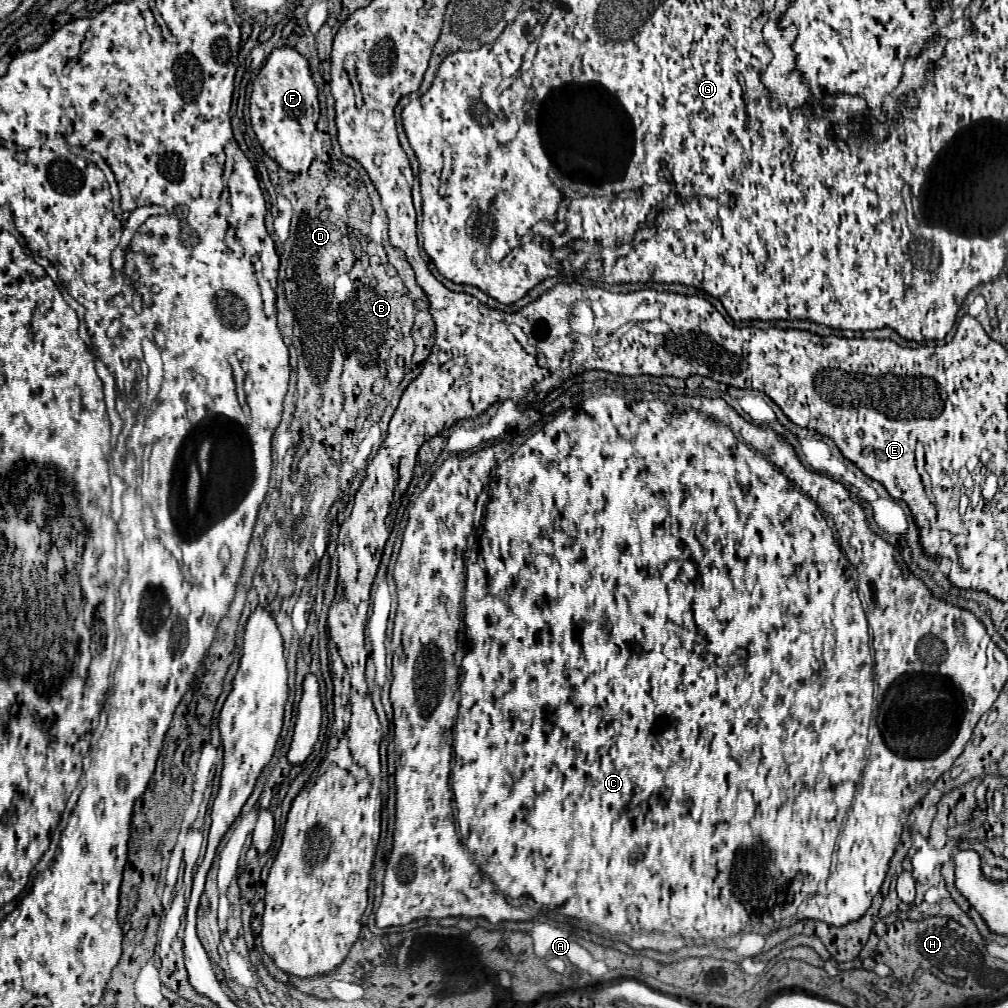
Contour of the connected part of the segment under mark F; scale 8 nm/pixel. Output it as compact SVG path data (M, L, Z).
M291 47L275 49L259 71L251 93L251 125L263 151L285 171L305 173L315 157L311 135L319 119L317 85L311 77L309 63Z

